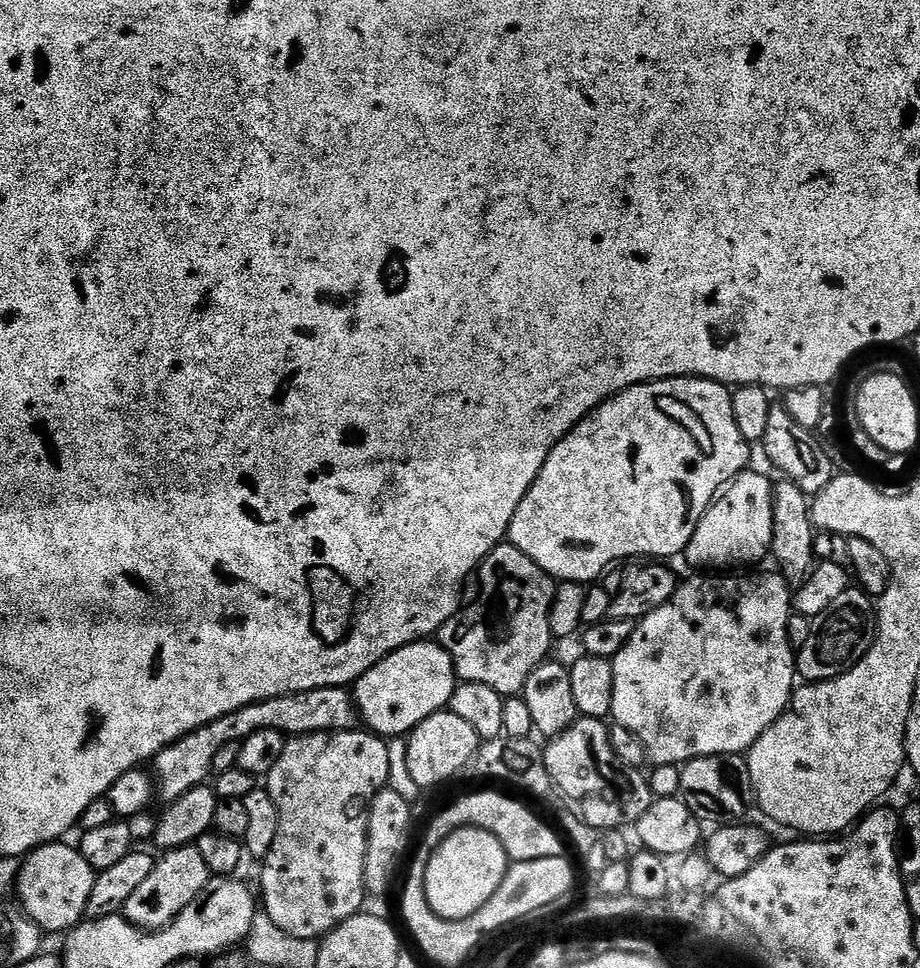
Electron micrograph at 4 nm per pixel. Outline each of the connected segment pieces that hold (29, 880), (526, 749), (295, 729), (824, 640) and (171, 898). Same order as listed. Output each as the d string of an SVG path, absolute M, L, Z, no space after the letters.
M68 842L44 844L28 853L23 857L20 873L16 875L18 903L44 934L48 934L48 932L67 933L85 919L86 902L90 902L90 890L94 890L94 882L98 875L90 866L90 862L86 862L86 858L82 858L79 847L72 845L71 848L70 845L64 843Z
M504 736L499 740L486 740L481 743L480 749L474 754L474 758L470 758L468 767L466 769L467 775L481 776L484 780L501 780L504 784L513 784L516 788L521 788L524 792L529 792L536 800L541 800L550 811L556 812L556 816L560 819L559 827L563 829L566 833L568 831L567 839L573 840L576 843L576 848L580 852L592 852L597 851L598 845L601 843L602 836L599 831L595 828L588 827L588 823L580 817L580 813L573 808L571 802L566 799L560 791L554 786L554 782L550 778L550 774L546 770L546 762L544 761L544 749L538 743L535 744L535 739L529 738L523 740L522 738L510 738L509 736Z
M347 687L288 692L284 696L263 700L257 704L246 706L242 710L234 710L230 714L226 714L222 718L218 718L190 734L186 734L181 740L177 740L176 743L171 744L168 748L163 748L157 754L154 761L154 784L158 789L159 799L161 796L164 802L171 802L182 798L182 794L186 794L191 788L201 787L207 781L204 779L207 776L209 779L212 772L214 754L218 754L218 750L222 750L222 746L239 744L240 741L250 738L250 734L254 734L258 730L278 730L284 733L285 737L291 738L293 736L309 736L315 732L350 732L357 727L357 724L356 702L353 693Z
M859 586L845 587L844 593L836 599L822 614L811 617L812 629L806 646L802 646L796 653L796 670L799 679L804 682L819 682L833 680L846 674L870 650L876 641L877 605L873 597L869 596Z
M194 846L173 848L161 856L164 857L156 860L154 870L150 870L142 886L130 894L130 902L126 902L122 909L125 918L143 932L157 932L173 924L178 914L182 914L182 910L186 910L186 906L190 906L190 902L202 894L210 879L206 861Z

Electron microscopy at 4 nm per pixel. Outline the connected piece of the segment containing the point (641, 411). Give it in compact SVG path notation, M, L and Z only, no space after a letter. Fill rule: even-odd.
M672 376L668 380L651 380L648 384L635 384L632 388L622 390L617 396L611 396L605 400L603 404L599 404L592 412L585 416L582 422L578 422L574 426L574 430L570 430L570 434L566 434L566 438L562 438L562 442L558 442L550 450L550 454L546 458L546 462L542 466L542 470L538 474L538 478L534 478L534 482L530 486L530 490L526 494L526 498L522 498L522 502L518 506L518 510L514 510L514 518L508 527L507 539L518 550L522 550L522 554L526 554L533 560L537 566L549 577L555 578L560 582L596 582L600 575L607 570L608 564L612 564L615 560L628 560L631 556L644 556L640 558L668 558L664 556L679 557L686 550L686 546L690 542L690 538L694 538L694 530L698 530L698 522L702 522L702 518L706 514L706 510L711 506L712 501L720 495L721 491L728 487L741 472L749 467L748 451L750 445L748 441L742 438L742 430L738 430L738 422L734 422L734 406L732 405L732 392L725 385L717 382L717 380L706 380L702 376Z

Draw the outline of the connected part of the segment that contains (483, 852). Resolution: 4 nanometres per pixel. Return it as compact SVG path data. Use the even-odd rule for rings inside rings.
M459 828L452 832L450 838L434 850L430 862L426 866L424 879L424 898L429 906L447 920L470 918L502 886L502 878L506 878L510 861L506 850L502 850L502 842L490 834L490 830L481 828Z

